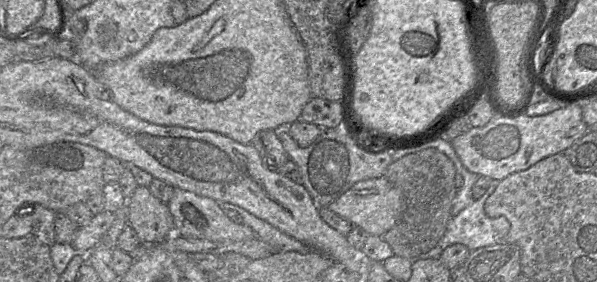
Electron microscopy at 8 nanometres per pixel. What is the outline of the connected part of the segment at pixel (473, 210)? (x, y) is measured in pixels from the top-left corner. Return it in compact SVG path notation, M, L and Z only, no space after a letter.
M492 179L482 197L474 200L457 215L452 216L446 232L438 244L427 253L422 254L420 258L439 258L443 250L453 244L463 244L473 251L485 246L507 243L505 240L499 240L498 233L493 228L492 219L484 211L486 200L495 191L500 181Z

